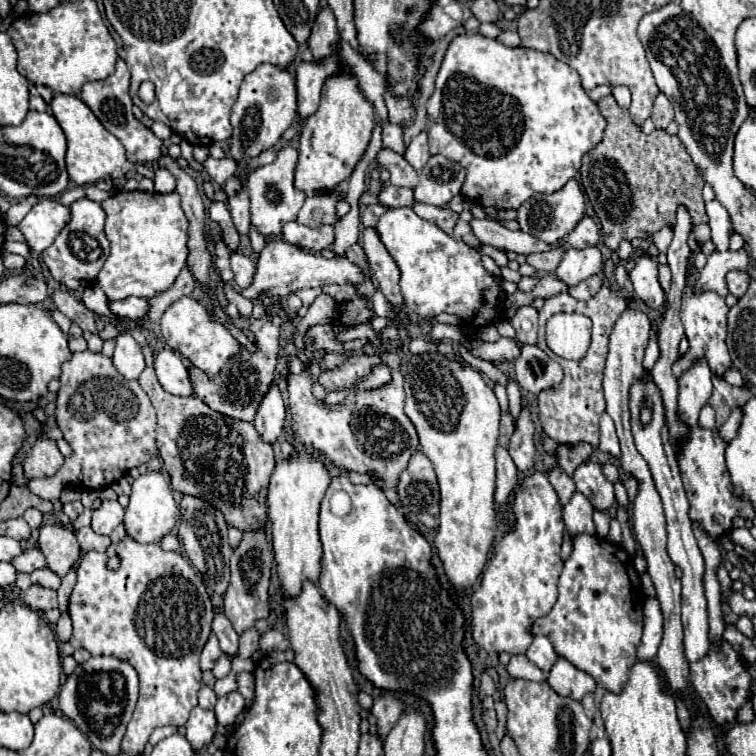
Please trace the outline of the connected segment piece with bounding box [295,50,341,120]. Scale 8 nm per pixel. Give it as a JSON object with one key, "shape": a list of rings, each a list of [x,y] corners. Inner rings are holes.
{"shape":[[[337,50],[333,56],[325,58],[325,62],[301,62],[295,72],[295,90],[297,90],[297,114],[301,120],[309,118],[309,114],[317,112],[321,86],[327,76],[339,70]]]}

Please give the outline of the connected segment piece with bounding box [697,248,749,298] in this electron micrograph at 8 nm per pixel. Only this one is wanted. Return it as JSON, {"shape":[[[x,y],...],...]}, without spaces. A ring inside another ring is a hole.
{"shape":[[[745,248],[741,250],[725,250],[725,252],[713,252],[707,258],[705,268],[701,270],[697,290],[713,290],[721,298],[727,296],[727,284],[725,284],[725,274],[729,270],[747,270],[749,264],[749,252]]]}

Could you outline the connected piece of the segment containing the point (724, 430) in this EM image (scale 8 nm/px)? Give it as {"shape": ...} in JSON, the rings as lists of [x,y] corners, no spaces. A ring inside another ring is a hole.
{"shape":[[[741,408],[733,410],[731,416],[729,416],[729,420],[719,428],[719,436],[721,436],[723,442],[729,442],[729,440],[735,438],[737,428],[739,428],[739,422],[741,422]]]}

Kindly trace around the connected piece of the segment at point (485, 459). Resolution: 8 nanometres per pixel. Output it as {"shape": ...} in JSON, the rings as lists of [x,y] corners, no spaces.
{"shape":[[[437,352],[411,356],[403,366],[407,378],[405,414],[417,428],[421,452],[433,462],[441,490],[439,528],[433,546],[443,560],[449,582],[459,590],[475,584],[495,540],[495,448],[499,438],[499,402],[483,376]]]}

